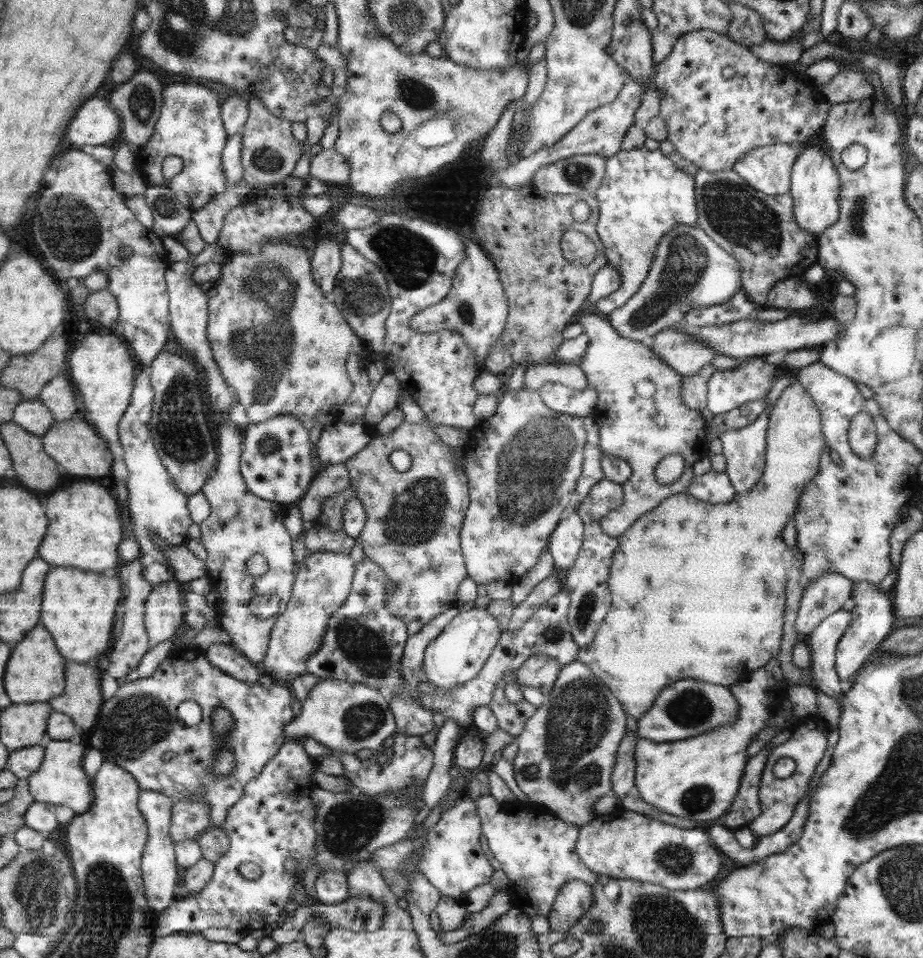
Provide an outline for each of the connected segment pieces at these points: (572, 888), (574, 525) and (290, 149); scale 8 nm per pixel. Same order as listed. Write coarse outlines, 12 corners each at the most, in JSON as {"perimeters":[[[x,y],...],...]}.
{"perimeters":[[[581,880],[559,888],[551,906],[551,932],[566,932],[591,905]],[[571,511],[547,544],[555,566],[568,569],[583,543],[582,519]],[[254,92],[239,132],[243,179],[266,190],[291,176],[303,143]]]}

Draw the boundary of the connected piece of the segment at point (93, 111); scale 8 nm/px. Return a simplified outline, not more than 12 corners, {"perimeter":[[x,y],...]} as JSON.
{"perimeter":[[86,100],[68,124],[76,148],[112,142],[121,118],[108,100]]}

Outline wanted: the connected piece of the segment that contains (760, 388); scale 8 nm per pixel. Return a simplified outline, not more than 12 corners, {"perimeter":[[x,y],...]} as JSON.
{"perimeter":[[767,355],[716,370],[708,410],[716,415],[765,401],[771,380],[788,372]]}

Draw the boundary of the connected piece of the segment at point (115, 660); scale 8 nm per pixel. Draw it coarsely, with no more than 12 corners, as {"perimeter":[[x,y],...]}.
{"perimeter":[[143,555],[127,563],[116,638],[105,670],[133,675],[151,648],[144,624],[151,585]]}

